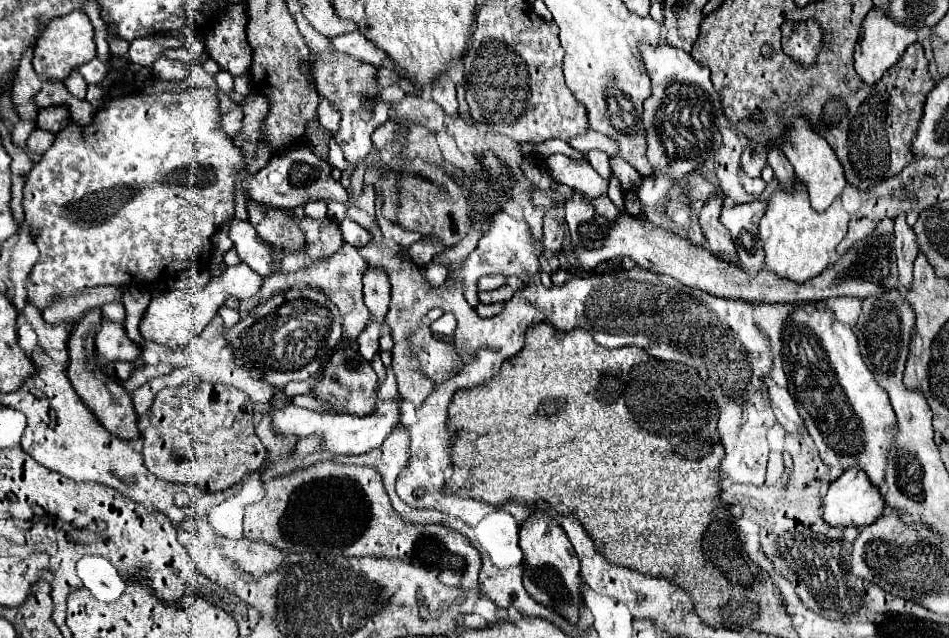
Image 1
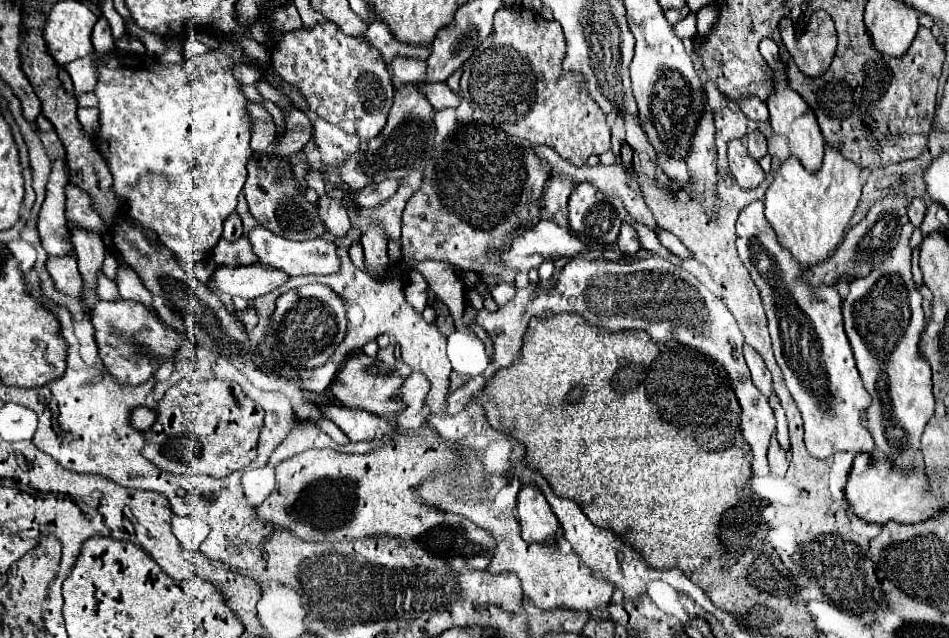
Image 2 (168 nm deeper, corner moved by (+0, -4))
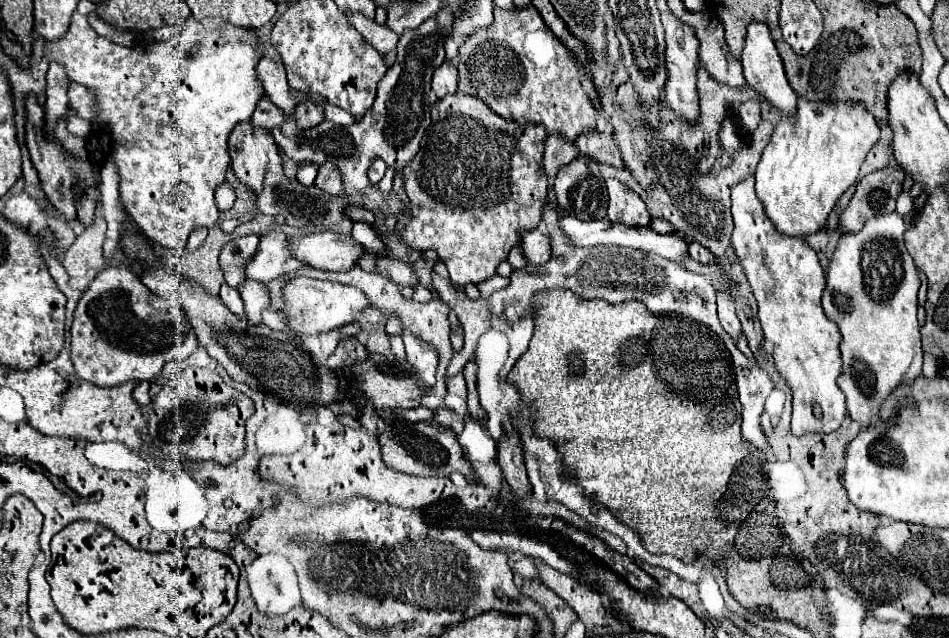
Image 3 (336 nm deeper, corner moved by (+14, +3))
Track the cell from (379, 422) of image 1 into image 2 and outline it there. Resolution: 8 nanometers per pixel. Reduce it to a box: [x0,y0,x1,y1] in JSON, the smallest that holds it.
[396,372,430,418]

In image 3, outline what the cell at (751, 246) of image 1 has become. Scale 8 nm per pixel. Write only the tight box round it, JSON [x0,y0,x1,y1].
[732,177,846,437]

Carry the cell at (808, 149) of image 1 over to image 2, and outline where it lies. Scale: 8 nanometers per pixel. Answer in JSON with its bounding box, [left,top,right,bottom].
[760,38,824,172]

